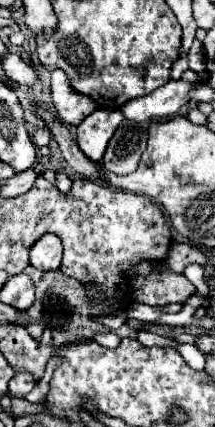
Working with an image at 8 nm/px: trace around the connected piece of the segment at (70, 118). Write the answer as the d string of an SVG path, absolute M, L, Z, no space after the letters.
M54 69L50 75L52 75L52 101L62 121L78 125L94 109L98 109L98 105L90 101L88 95L80 95L70 87L66 73L62 69Z

